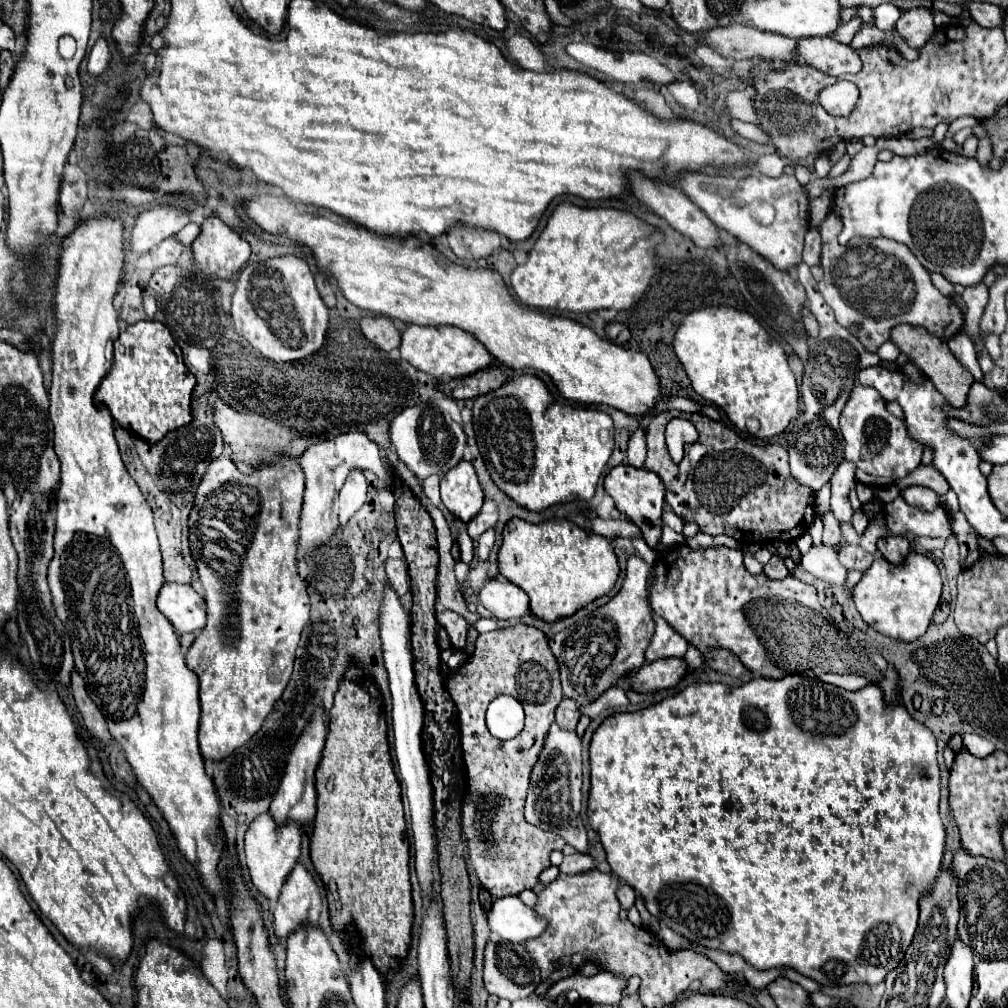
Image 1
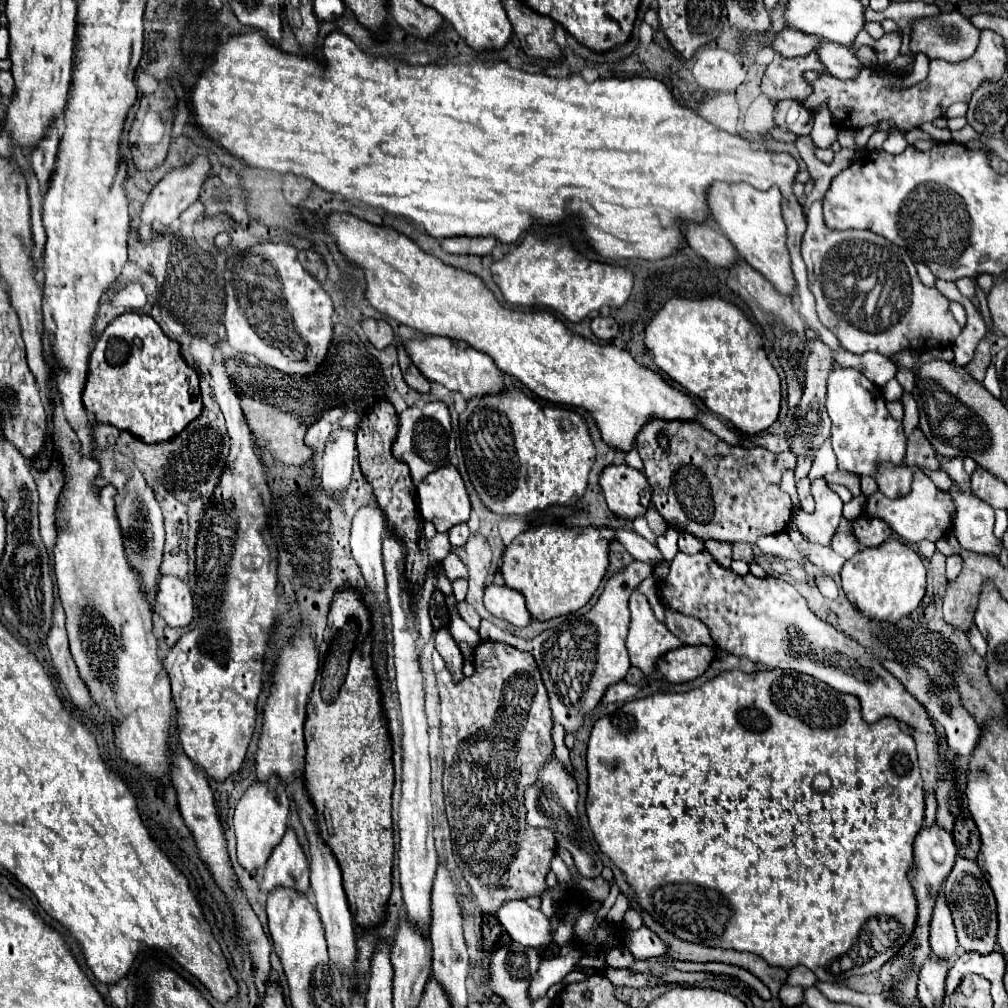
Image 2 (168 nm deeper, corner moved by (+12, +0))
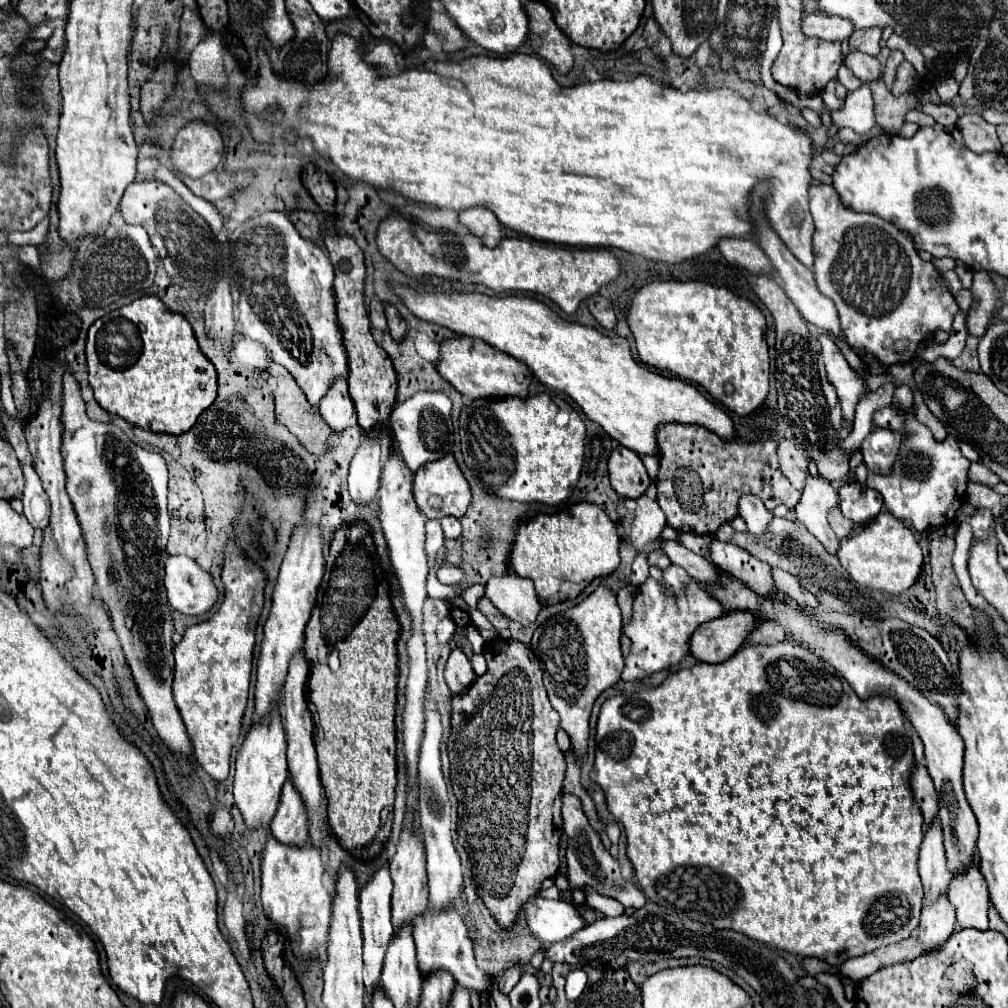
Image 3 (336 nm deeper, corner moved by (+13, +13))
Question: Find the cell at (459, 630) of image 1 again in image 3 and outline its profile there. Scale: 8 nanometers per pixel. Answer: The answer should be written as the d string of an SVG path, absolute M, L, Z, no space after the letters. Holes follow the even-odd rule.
M452 649L444 675L446 675L446 683L454 695L466 693L470 683L474 683L474 677L476 677L472 663L460 649Z

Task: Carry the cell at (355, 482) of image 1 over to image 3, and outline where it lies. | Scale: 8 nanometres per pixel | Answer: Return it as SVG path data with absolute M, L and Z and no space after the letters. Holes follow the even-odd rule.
M334 379L334 383L328 387L326 395L322 397L320 413L336 435L342 433L350 425L350 417L356 411L354 411L350 393L348 393L346 379Z

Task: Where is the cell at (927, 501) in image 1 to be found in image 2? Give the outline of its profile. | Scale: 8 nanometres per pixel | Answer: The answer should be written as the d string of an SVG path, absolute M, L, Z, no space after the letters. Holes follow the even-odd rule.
M883 464L883 468L879 468L875 480L877 480L877 484L879 484L879 490L881 490L885 496L889 496L889 498L907 496L907 492L911 490L913 470L907 468L905 464L901 464L901 466Z

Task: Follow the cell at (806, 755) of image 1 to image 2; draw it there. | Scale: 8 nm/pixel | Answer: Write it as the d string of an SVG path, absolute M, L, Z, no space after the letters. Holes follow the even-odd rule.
M723 672L695 690L653 694L643 700L627 702L613 714L599 718L587 744L587 772L589 794L585 808L599 850L625 874L627 884L635 890L639 906L681 940L707 944L711 948L751 952L761 956L769 966L793 968L801 964L809 968L817 980L841 984L851 976L879 970L899 952L913 932L917 902L907 880L907 870L913 864L913 842L925 822L925 792L915 740L911 734L903 732L899 722L891 716L867 724L861 718L859 698L853 694L841 694L799 672ZM817 774L827 774L831 778L829 790L821 792L813 788L813 778Z

